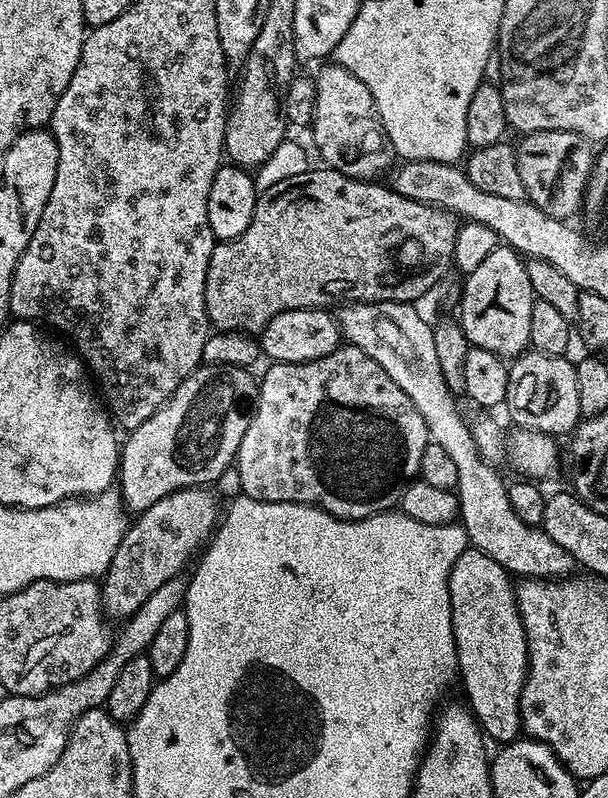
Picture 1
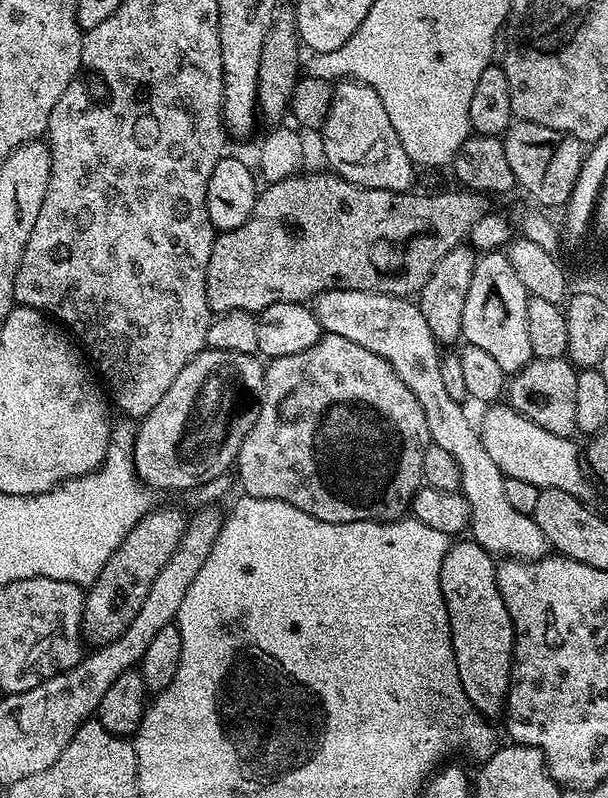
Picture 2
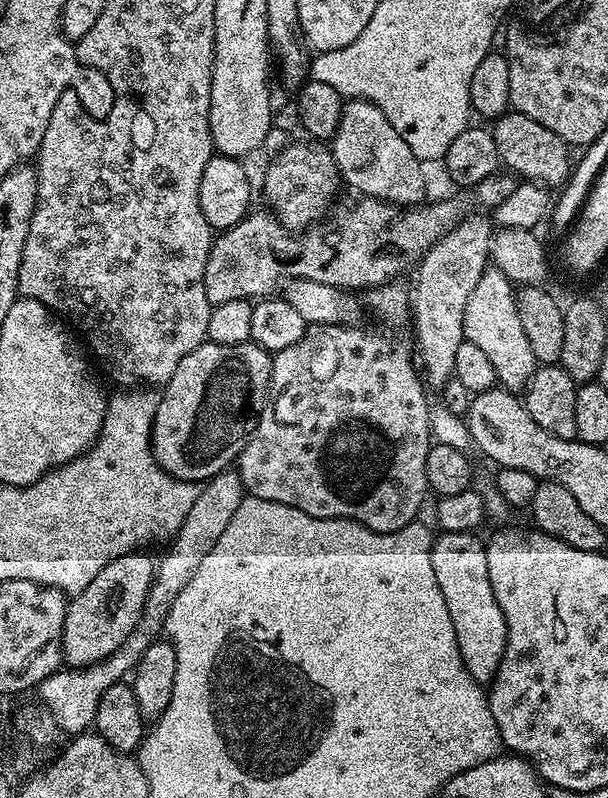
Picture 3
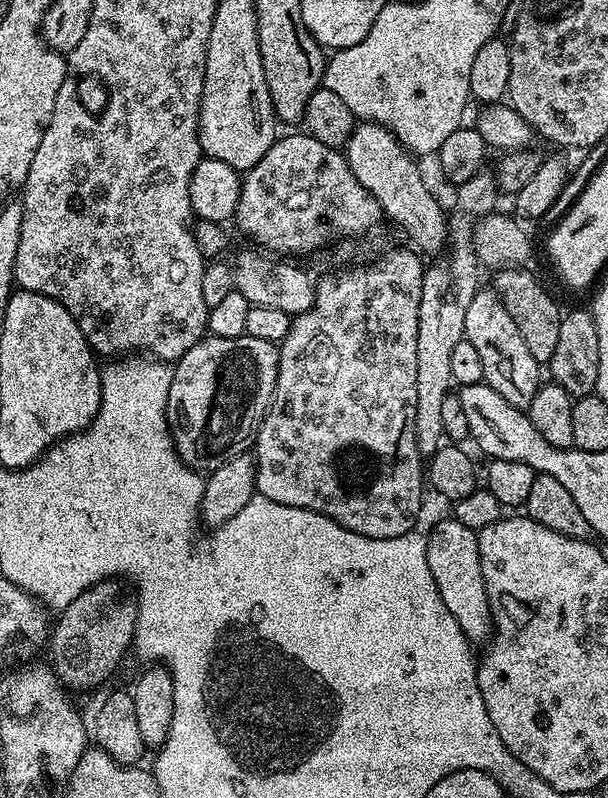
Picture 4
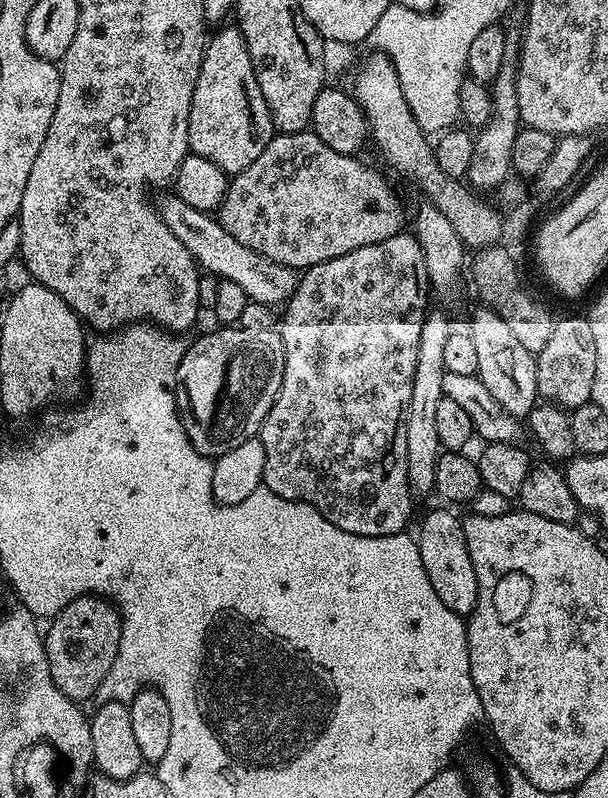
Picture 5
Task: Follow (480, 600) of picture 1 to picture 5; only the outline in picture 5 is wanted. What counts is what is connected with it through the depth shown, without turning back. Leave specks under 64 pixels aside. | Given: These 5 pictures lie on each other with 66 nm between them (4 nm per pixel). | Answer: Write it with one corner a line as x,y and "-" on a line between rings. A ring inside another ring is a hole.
447,507
436,508
424,516
420,524
418,543
422,554
422,566
426,566
426,578
434,586
434,594
442,598
445,606
450,606
458,615
467,617
476,602
476,579
474,562
470,562
470,550
466,550
466,534
461,517
455,516

